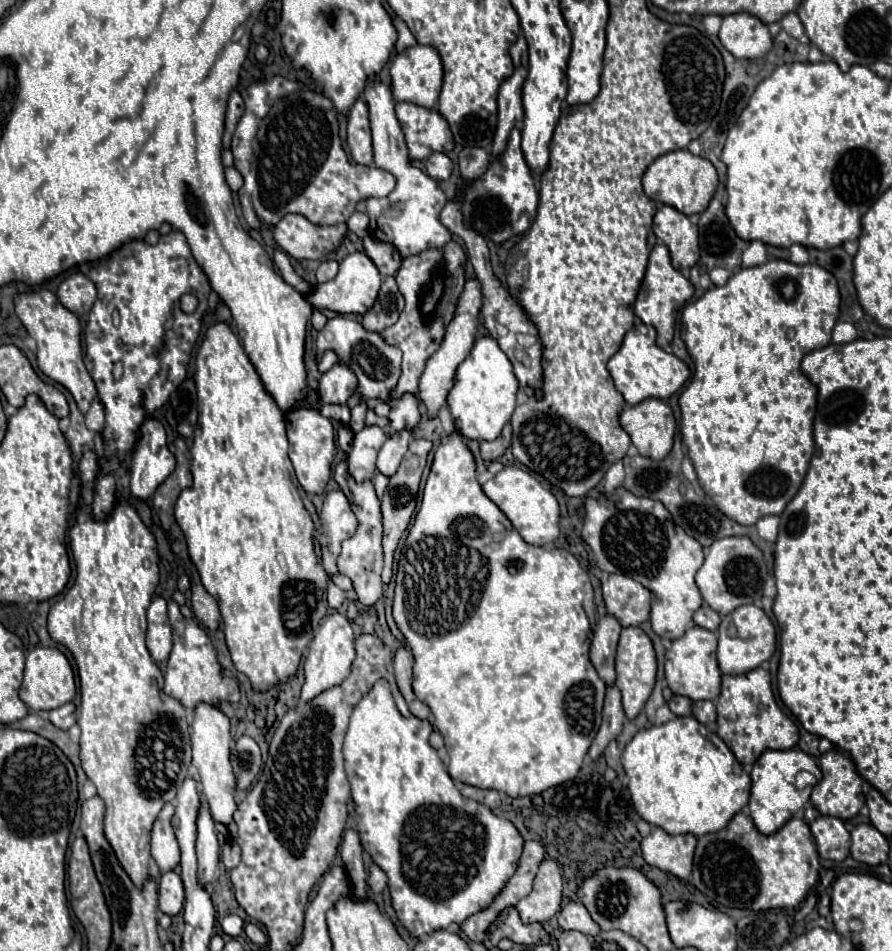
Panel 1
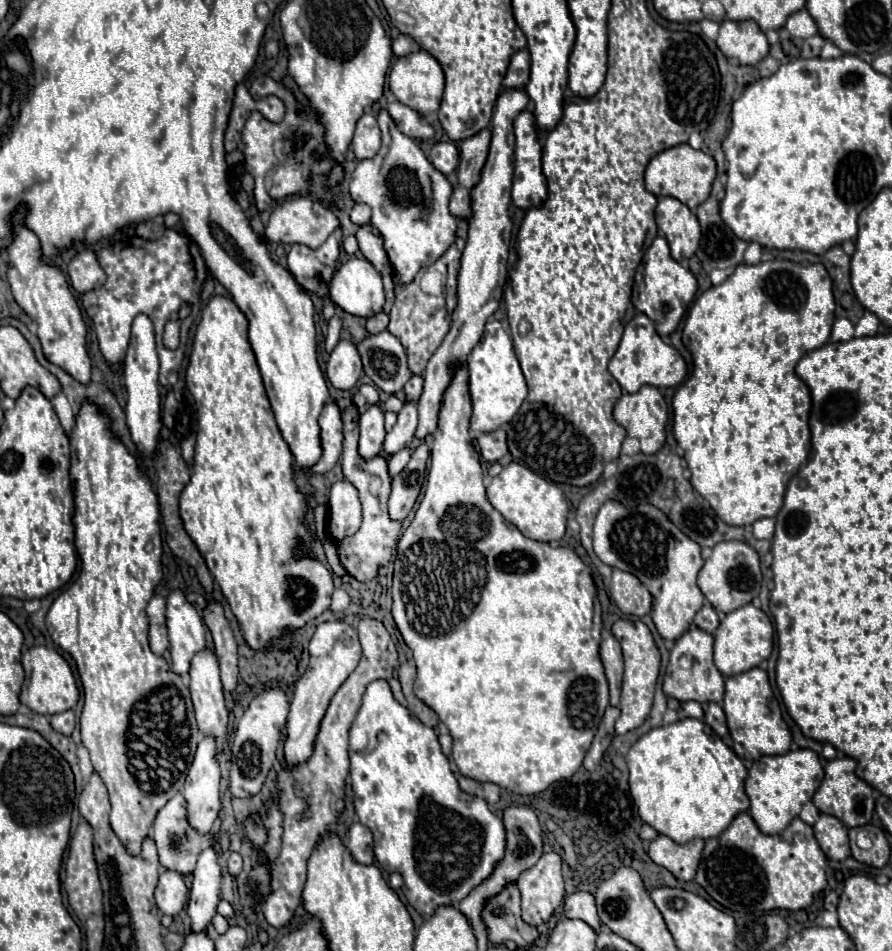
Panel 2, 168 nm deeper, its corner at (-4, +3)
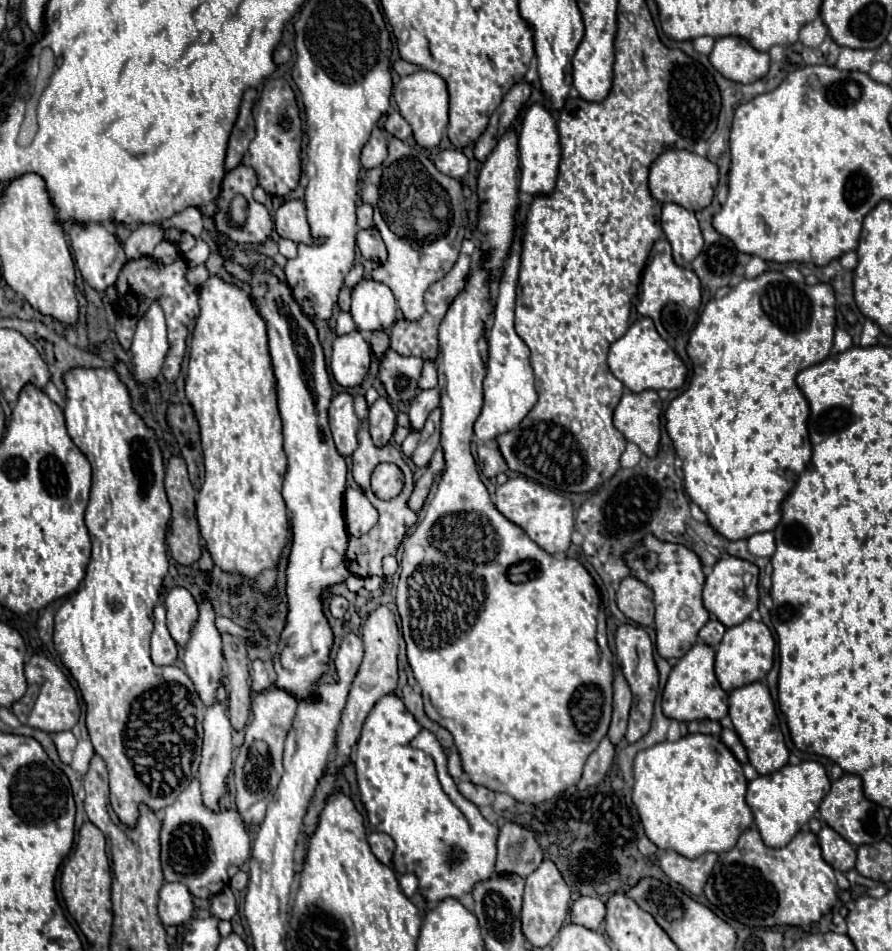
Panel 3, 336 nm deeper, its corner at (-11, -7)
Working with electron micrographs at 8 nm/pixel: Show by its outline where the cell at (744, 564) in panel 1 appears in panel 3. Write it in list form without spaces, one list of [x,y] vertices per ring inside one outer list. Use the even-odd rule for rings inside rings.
[[[725,556],[721,558],[715,566],[713,572],[705,578],[705,588],[703,588],[703,606],[717,616],[719,622],[723,622],[727,628],[737,626],[743,620],[749,618],[753,610],[757,610],[759,596],[757,596],[757,574],[759,568],[747,560]]]

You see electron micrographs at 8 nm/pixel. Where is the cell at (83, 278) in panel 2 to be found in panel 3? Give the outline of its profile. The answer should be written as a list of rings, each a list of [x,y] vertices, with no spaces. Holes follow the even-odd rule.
[[[99,222],[75,224],[75,226],[71,226],[69,236],[71,236],[71,250],[75,256],[75,264],[81,270],[81,276],[85,278],[85,282],[99,292],[103,292],[107,286],[113,286],[119,276],[119,270],[127,262],[123,244],[117,240],[117,236],[107,226],[103,226]]]

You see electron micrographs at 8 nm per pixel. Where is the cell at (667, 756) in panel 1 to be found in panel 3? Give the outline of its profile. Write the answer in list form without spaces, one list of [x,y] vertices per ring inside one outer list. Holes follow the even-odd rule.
[[[689,734],[677,742],[655,744],[635,756],[633,770],[633,804],[639,812],[647,838],[659,850],[673,850],[685,858],[697,858],[705,852],[727,852],[735,846],[739,834],[753,824],[753,812],[745,802],[747,780],[743,776],[743,768],[731,750],[715,736]]]

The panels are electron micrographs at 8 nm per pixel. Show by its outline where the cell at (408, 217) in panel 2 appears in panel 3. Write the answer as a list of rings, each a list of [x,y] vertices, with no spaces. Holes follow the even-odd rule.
[[[391,138],[387,160],[379,168],[367,170],[361,200],[373,206],[373,226],[381,232],[389,252],[387,262],[371,270],[371,278],[391,288],[405,320],[419,320],[425,314],[425,290],[441,280],[459,256],[465,232],[461,182],[441,174],[435,164],[413,146]]]

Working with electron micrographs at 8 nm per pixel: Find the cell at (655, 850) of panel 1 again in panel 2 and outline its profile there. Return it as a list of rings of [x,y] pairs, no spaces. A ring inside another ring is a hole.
[[[660,834],[656,840],[650,842],[648,856],[658,864],[670,870],[678,880],[692,880],[696,876],[696,868],[702,856],[704,840],[694,838],[686,844],[676,844],[668,836]]]

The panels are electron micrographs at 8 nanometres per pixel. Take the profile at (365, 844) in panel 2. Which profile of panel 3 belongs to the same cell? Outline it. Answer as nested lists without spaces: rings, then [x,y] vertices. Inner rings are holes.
[[[370,832],[369,844],[371,844],[371,850],[373,854],[387,866],[391,866],[391,858],[393,858],[393,852],[395,852],[395,842],[389,834],[383,834],[383,832]]]

